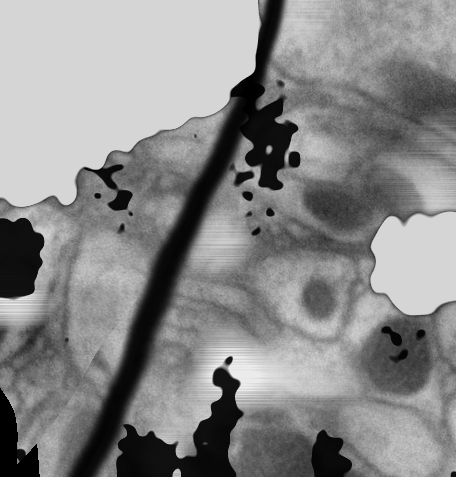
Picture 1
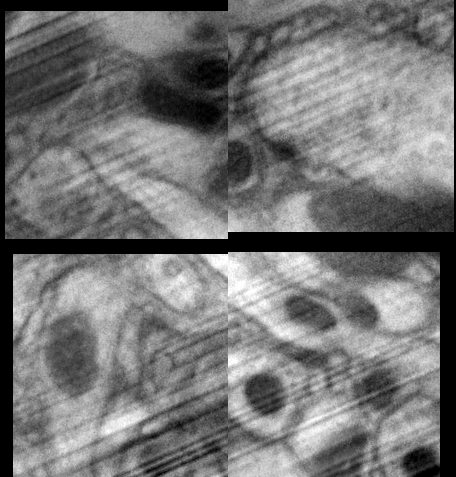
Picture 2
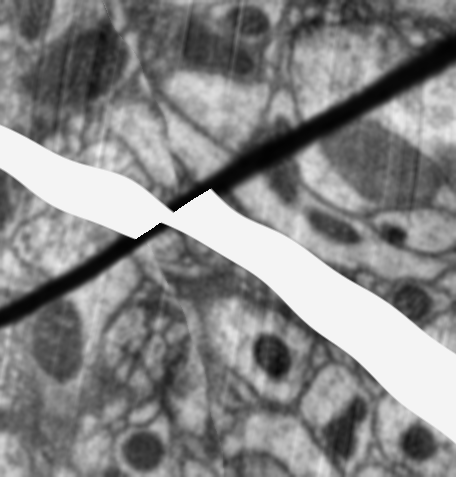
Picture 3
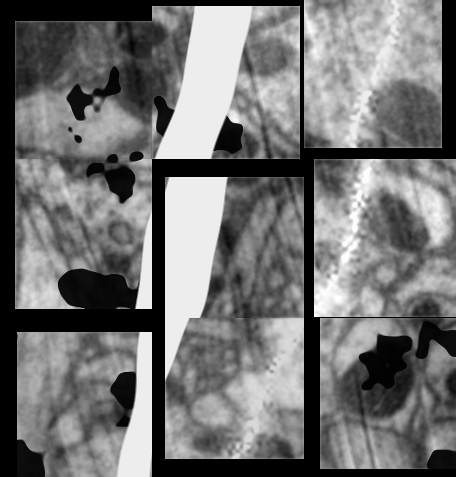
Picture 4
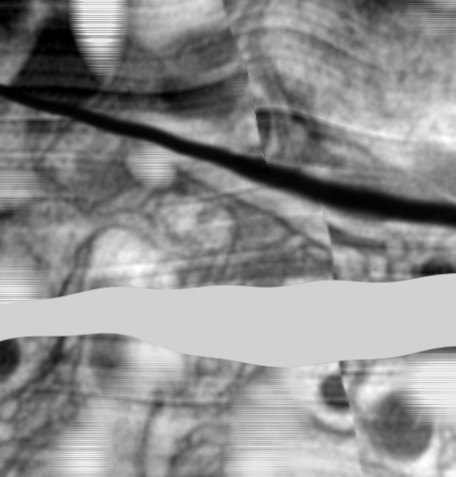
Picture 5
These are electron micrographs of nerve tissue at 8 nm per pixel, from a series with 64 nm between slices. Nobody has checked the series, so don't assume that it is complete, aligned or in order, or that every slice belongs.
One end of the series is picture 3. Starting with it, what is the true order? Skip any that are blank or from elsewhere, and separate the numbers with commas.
3, 2, 5, 1, 4

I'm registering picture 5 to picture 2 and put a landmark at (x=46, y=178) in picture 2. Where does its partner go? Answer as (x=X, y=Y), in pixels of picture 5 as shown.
(x=82, y=144)

